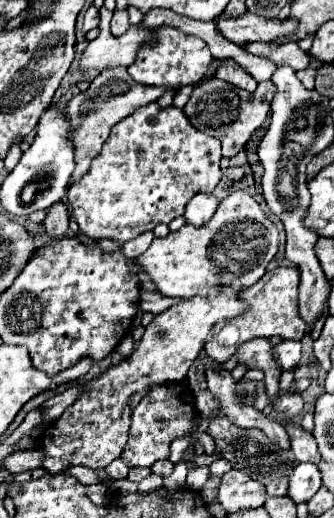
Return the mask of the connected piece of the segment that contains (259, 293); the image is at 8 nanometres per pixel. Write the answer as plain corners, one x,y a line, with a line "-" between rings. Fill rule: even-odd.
276,267
268,271
256,285
240,291
240,299
248,301
248,309
244,311
244,315
228,321
232,327
238,329
238,341
232,347
240,347
242,343
252,341
256,337
272,337
272,335
300,341
306,335
306,323
304,319
300,319
296,311
298,283
300,283
300,271
296,267

